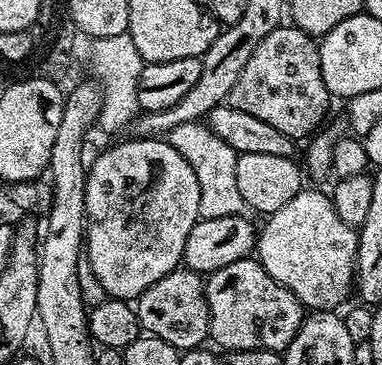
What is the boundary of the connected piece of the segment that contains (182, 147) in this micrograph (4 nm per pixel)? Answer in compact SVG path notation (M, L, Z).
M190 121L173 127L165 135L165 140L181 153L193 167L197 175L197 187L201 187L199 216L202 219L221 219L229 215L240 215L245 206L241 199L241 190L237 188L237 159L239 154L225 139L217 139L206 124Z

